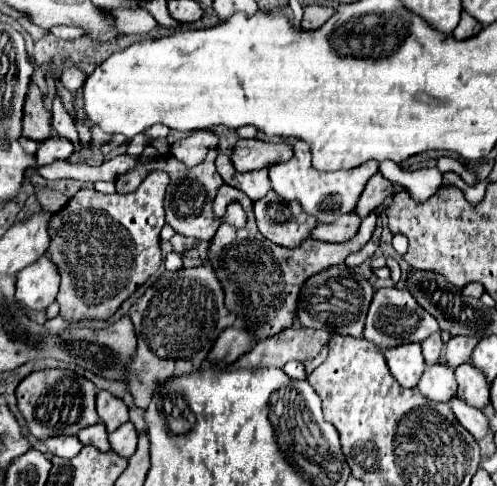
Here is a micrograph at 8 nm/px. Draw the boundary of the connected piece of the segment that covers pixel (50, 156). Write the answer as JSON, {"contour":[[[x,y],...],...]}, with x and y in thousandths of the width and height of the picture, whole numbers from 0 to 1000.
{"contour":[[[99,282],[74,311],[74,340],[95,340],[119,327],[139,327],[151,315],[151,298],[131,282]]]}

